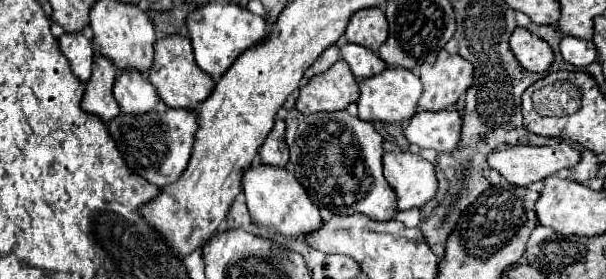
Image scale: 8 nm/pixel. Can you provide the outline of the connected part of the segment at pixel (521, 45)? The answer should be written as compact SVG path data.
M517 27L511 35L511 51L517 57L519 65L527 71L547 71L553 63L551 47L535 33L525 27Z

